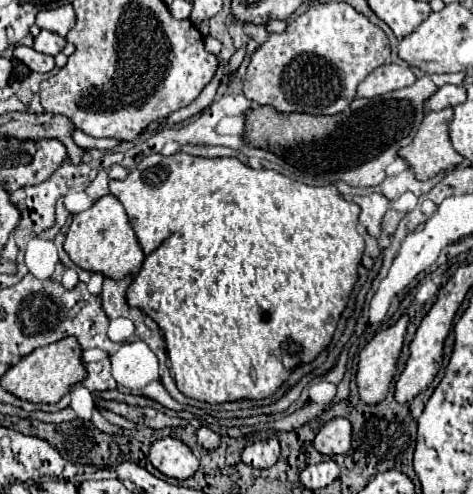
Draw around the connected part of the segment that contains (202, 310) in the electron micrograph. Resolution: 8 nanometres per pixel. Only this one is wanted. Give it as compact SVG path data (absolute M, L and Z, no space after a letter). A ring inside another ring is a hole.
M178 151L170 157L164 157L158 153L144 157L140 165L124 181L110 181L110 191L112 195L120 199L128 217L134 217L132 221L130 220L132 229L138 235L142 251L148 255L140 273L136 275L134 283L130 285L126 293L128 305L138 307L142 313L146 313L158 323L166 339L166 351L168 351L174 381L186 397L206 401L206 403L226 403L226 401L242 401L242 399L258 401L258 399L272 397L288 381L294 367L314 361L330 345L338 319L342 311L346 309L348 297L358 281L358 265L364 253L364 239L356 229L360 209L352 201L346 201L338 193L336 185L312 187L312 185L294 181L278 171L252 169L234 157L206 159L206 157L194 157L194 155Z

